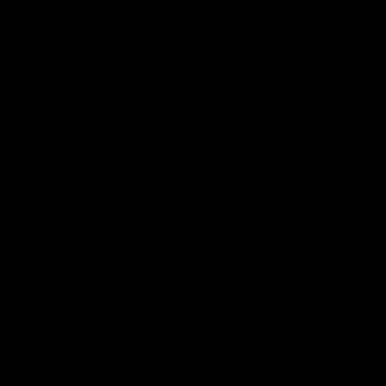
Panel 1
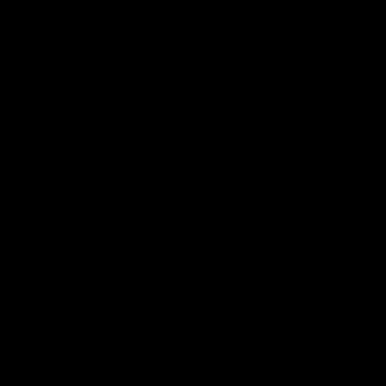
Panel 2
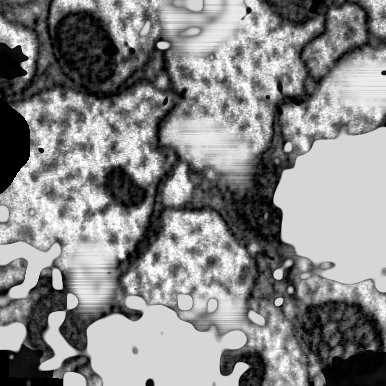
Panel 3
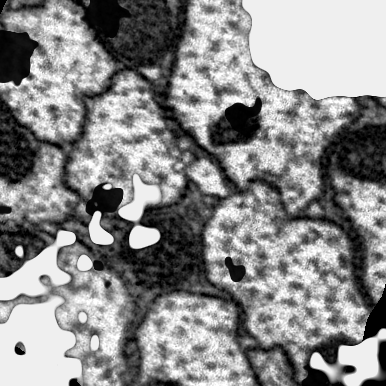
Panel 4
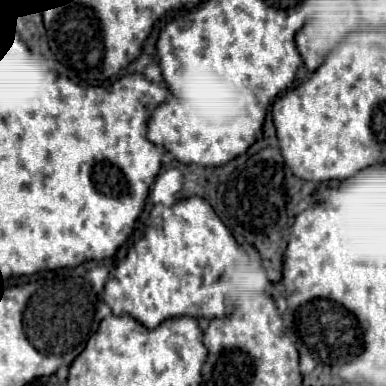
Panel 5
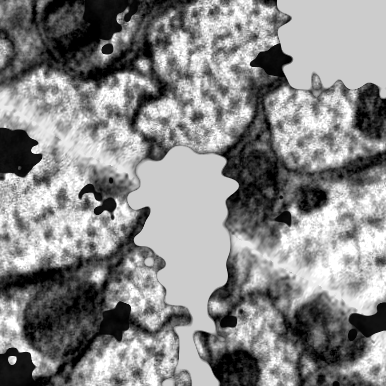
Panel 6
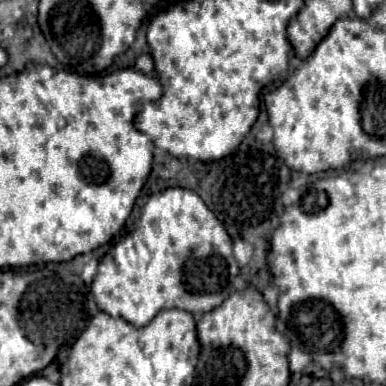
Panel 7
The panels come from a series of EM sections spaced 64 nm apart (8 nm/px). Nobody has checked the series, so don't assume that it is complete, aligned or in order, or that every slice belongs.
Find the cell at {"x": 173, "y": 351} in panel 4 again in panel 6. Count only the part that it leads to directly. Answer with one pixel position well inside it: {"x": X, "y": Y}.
{"x": 353, "y": 101}

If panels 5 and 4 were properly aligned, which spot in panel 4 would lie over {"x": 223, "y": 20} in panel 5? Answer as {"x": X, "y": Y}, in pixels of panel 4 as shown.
{"x": 337, "y": 294}

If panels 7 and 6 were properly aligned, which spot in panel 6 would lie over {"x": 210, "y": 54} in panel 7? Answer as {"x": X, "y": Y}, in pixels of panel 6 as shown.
{"x": 204, "y": 50}

